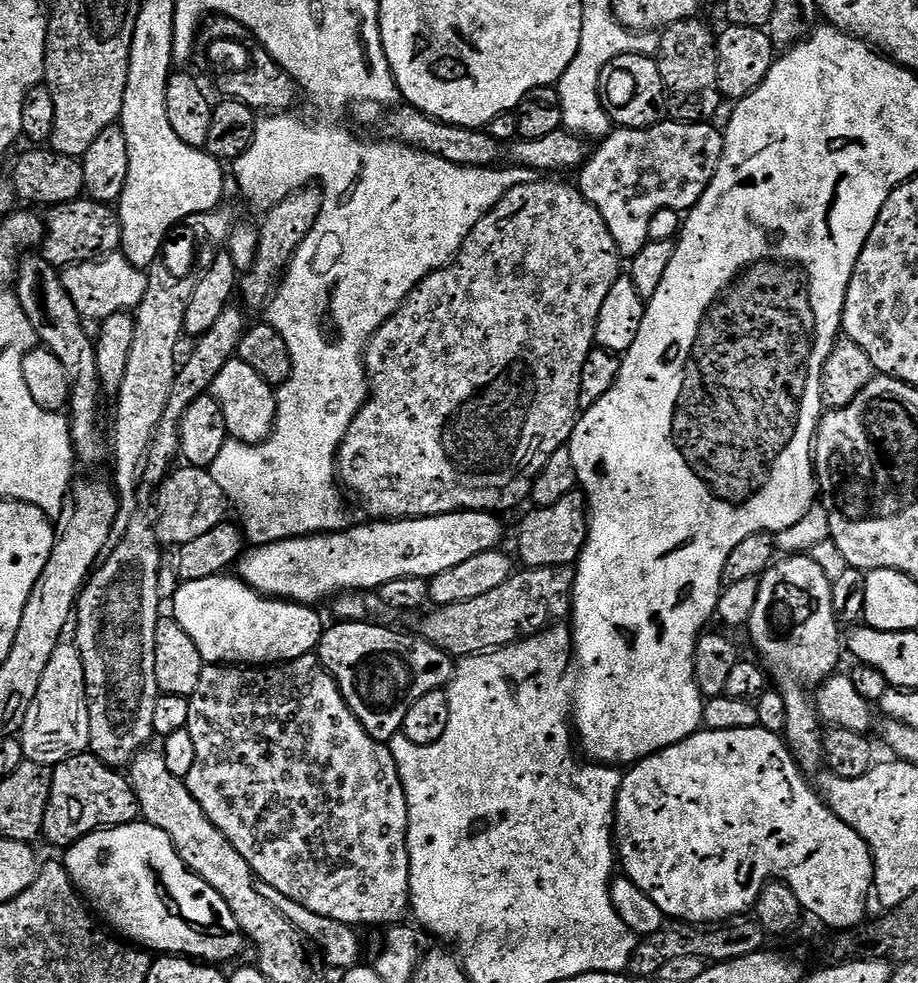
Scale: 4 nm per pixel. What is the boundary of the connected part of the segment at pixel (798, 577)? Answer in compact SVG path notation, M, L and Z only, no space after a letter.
M811 555L792 556L789 560L777 559L772 567L759 577L758 594L754 603L753 613L746 625L746 632L756 647L755 655L759 663L766 669L775 687L784 699L784 730L783 739L800 771L805 774L819 773L820 766L825 763L824 741L822 739L822 721L816 715L816 702L810 691L824 683L829 676L837 671L840 664L840 650L842 654L842 628L834 618L834 606L830 602L832 581L814 562Z

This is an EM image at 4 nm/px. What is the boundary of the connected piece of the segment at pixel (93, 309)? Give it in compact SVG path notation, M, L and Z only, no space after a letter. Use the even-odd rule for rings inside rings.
M113 254L104 256L100 260L70 265L60 272L60 281L66 288L66 294L70 294L70 302L74 302L74 306L85 321L102 322L119 312L131 313L136 310L143 300L143 295L146 294L148 277L141 269L134 267L122 254Z

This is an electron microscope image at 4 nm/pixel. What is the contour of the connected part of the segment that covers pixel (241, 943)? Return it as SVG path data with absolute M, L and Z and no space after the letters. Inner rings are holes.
M137 822L117 828L101 828L99 832L91 832L68 845L63 856L62 863L72 885L90 905L91 911L117 937L156 954L179 954L201 962L232 960L246 948L246 937L240 931L238 918L234 918L230 906L226 906L226 898L184 865L174 842L170 842L158 826Z

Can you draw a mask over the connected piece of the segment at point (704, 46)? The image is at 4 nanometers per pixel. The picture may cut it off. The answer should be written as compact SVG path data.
M700 18L667 25L659 37L658 63L668 95L668 116L677 124L703 124L713 119L722 97L716 69L717 37Z

